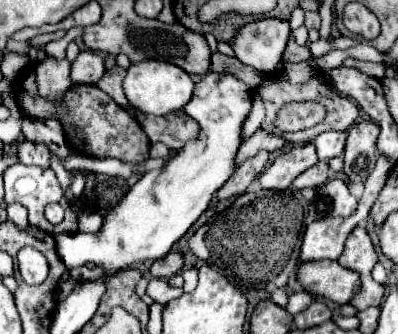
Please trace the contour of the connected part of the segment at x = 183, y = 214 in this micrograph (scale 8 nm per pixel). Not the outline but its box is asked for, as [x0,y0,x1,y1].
[54,72,252,278]

